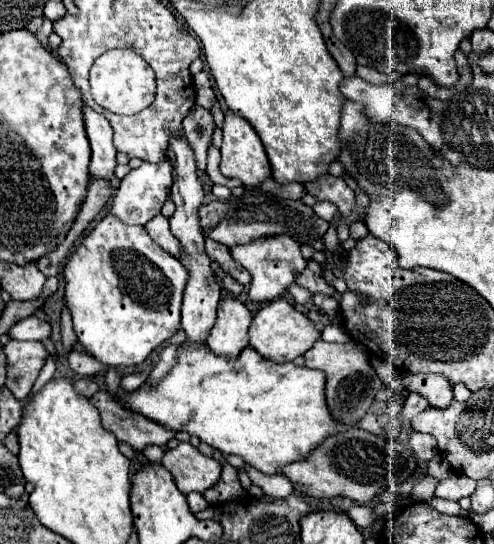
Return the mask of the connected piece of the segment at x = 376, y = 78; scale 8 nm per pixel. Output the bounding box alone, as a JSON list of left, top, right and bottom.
[356,66,386,84]

